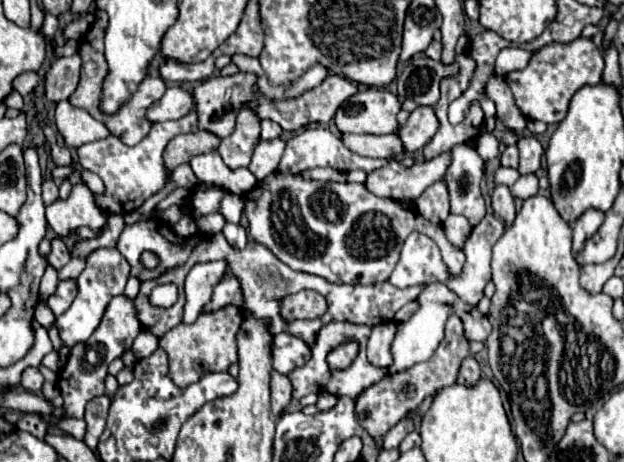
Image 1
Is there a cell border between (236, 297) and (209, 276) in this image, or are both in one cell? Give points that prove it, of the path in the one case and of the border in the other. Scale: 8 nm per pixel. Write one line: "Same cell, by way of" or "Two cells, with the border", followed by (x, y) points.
Two cells, with the border (203, 313), (205, 305), (208, 305), (212, 299), (214, 288), (228, 271)

